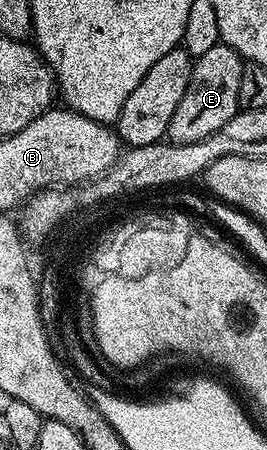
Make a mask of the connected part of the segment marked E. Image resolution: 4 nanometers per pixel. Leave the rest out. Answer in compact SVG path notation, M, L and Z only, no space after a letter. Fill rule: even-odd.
M223 43L211 46L211 50L207 50L207 54L194 59L193 77L187 86L187 94L183 94L183 98L180 100L179 106L169 123L167 136L172 143L190 144L191 142L206 140L211 134L215 134L215 130L219 130L219 126L227 126L229 119L239 111L237 107L239 102L239 80L243 78L245 65L246 61L242 60L241 55L235 50L231 50L231 46Z

